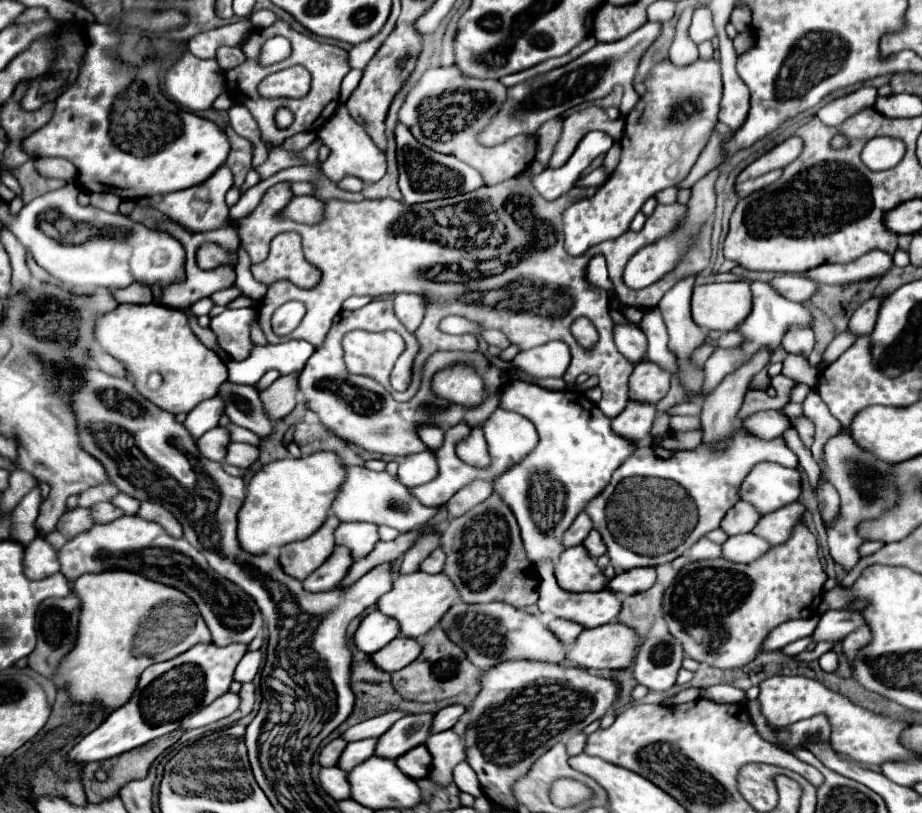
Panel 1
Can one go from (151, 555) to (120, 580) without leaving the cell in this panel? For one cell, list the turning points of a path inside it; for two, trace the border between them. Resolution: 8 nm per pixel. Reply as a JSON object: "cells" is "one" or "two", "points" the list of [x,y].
{"cells":"two","points":[[81,577],[86,573],[98,574],[106,572],[108,569],[125,569],[136,573],[140,572],[141,576],[174,588]]}

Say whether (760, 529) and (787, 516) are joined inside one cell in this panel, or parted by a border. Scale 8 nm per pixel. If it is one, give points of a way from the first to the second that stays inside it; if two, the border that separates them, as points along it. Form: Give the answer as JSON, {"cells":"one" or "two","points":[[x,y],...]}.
{"cells":"one","points":[[773,529]]}

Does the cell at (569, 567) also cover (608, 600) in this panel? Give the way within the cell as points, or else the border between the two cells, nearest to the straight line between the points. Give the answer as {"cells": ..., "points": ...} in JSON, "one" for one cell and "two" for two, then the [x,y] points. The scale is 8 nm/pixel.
{"cells":"two","points":[[554,563],[553,572],[556,576],[558,585],[562,589],[565,589],[567,592],[598,592],[602,591],[602,589],[607,588]]}

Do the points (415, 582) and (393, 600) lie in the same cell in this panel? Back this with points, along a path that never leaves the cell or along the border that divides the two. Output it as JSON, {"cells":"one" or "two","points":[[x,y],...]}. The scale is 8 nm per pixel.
{"cells":"one","points":[[408,593]]}

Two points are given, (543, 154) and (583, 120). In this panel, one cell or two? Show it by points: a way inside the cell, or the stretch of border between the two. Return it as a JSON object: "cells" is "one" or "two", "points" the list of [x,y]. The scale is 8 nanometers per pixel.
{"cells":"two","points":[[549,166],[552,153],[554,152],[554,149],[556,148],[556,145],[558,144],[558,141],[561,139],[562,136],[563,117]]}

